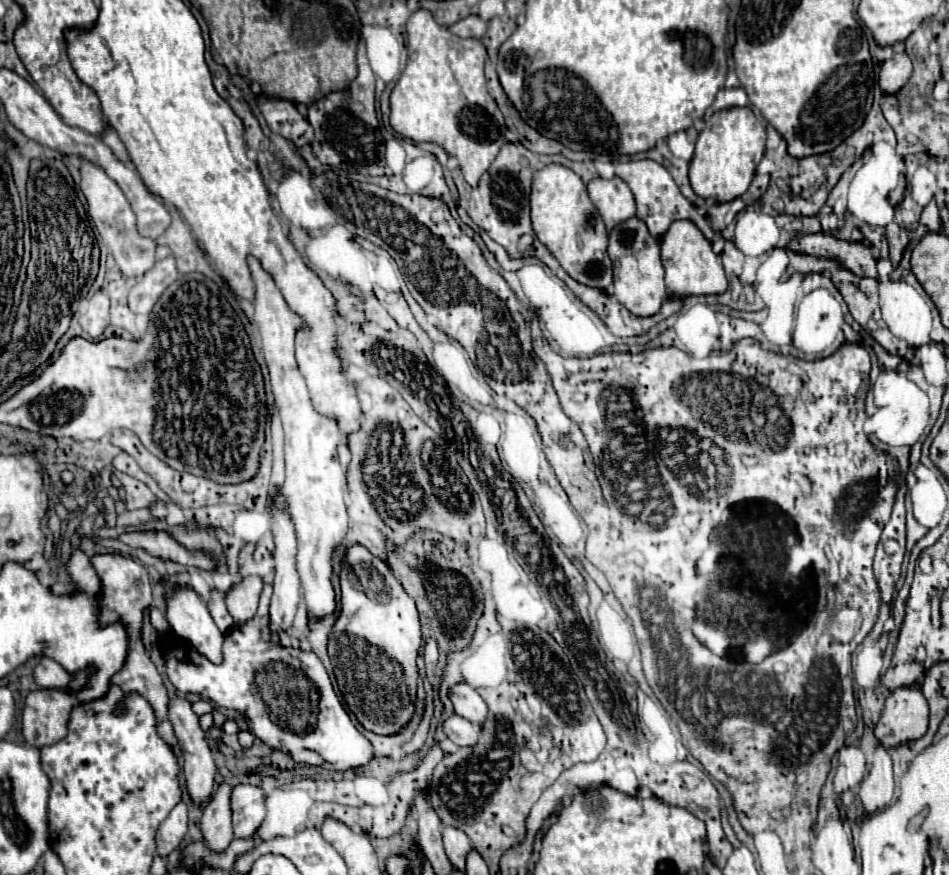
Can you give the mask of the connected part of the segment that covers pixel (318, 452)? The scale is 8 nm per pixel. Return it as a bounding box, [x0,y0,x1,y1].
[248,258,348,618]

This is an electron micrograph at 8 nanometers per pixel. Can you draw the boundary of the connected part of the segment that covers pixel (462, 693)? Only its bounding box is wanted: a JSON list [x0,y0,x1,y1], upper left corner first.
[450,684,490,726]

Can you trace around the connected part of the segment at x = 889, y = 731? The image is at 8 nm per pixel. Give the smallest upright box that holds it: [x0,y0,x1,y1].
[874,686,928,750]

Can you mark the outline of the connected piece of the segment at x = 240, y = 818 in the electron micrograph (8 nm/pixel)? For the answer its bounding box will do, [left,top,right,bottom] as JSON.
[230,786,264,838]

